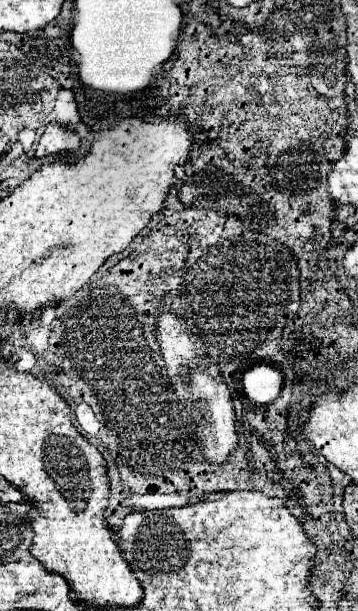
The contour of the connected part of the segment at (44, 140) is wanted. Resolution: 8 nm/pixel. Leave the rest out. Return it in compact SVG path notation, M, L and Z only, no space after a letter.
M47 124L45 134L41 136L37 144L37 158L45 158L49 154L65 154L65 152L75 152L79 148L79 136L77 132L61 126L61 124Z

